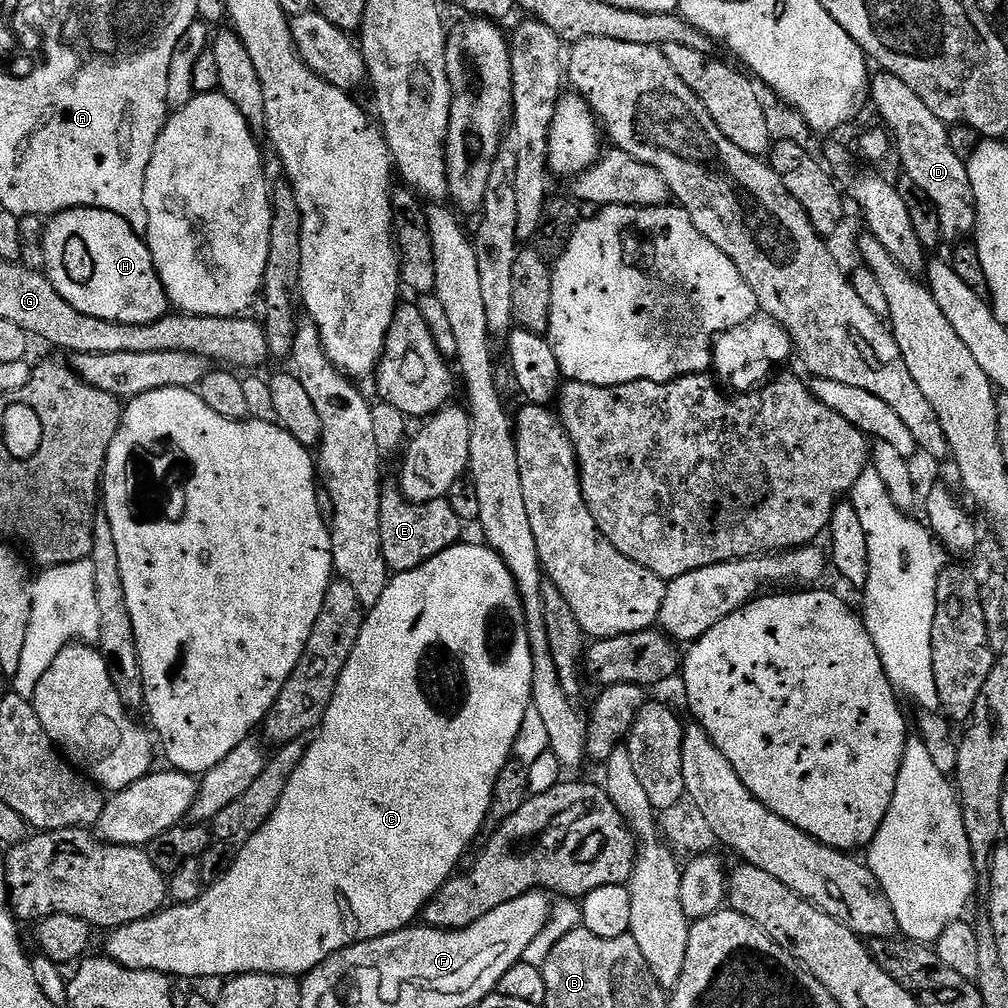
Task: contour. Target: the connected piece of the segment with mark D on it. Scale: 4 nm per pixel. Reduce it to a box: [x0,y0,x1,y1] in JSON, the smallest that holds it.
[870,70,976,242]

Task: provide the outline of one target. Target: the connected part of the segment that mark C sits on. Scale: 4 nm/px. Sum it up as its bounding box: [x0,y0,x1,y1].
[106,543,534,978]

